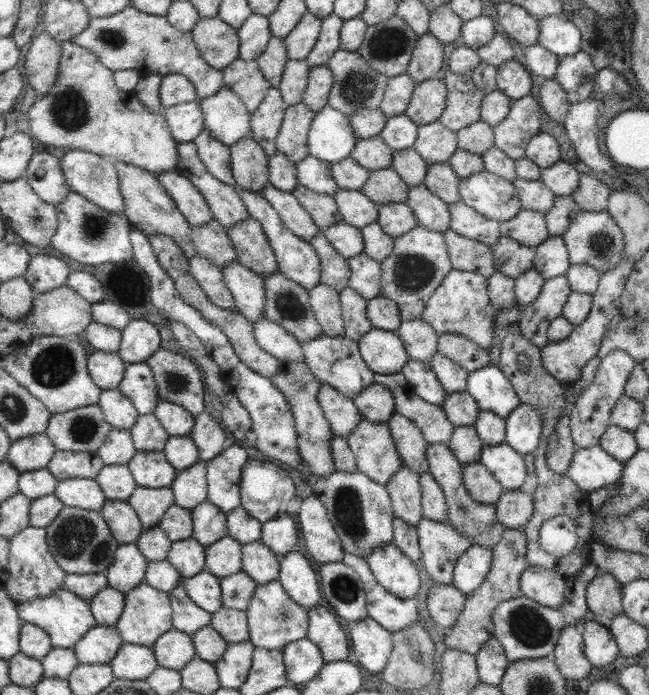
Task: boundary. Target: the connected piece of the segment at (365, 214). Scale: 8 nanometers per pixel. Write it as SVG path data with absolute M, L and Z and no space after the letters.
M340 189L335 200L338 202L343 221L362 229L378 222L380 215L379 204L374 199L363 194L361 190Z

